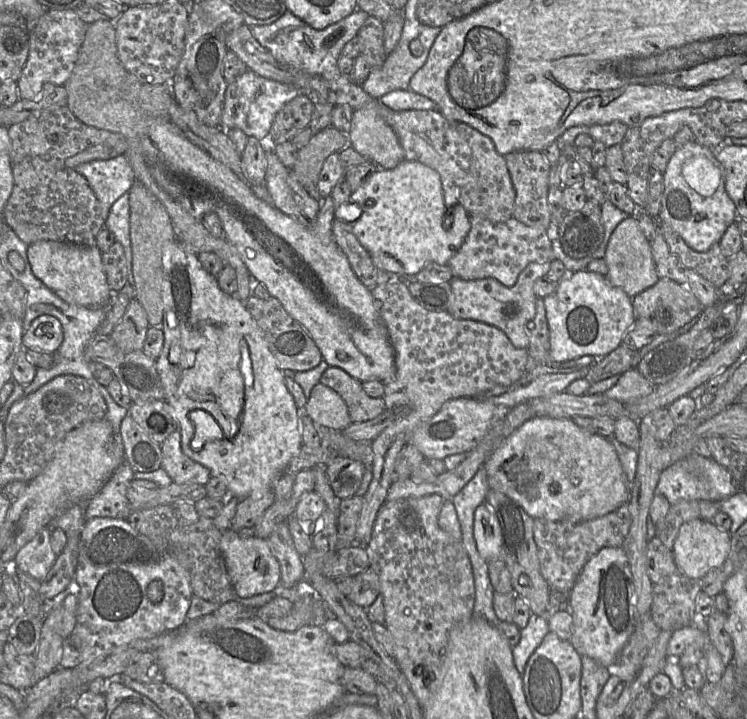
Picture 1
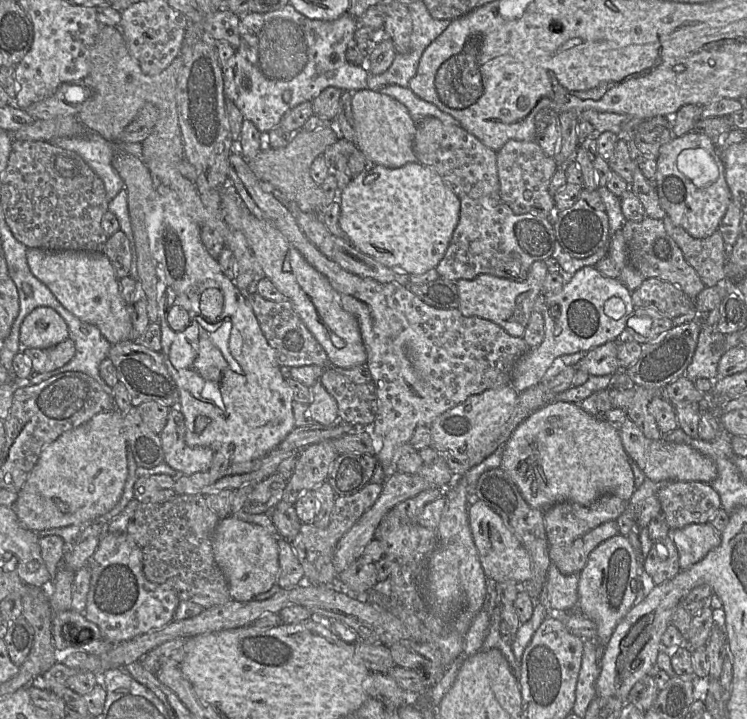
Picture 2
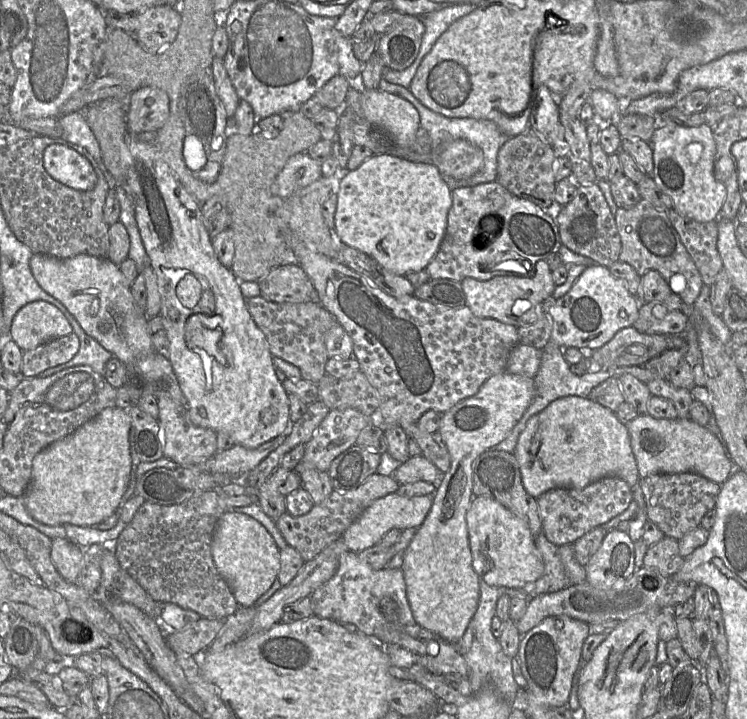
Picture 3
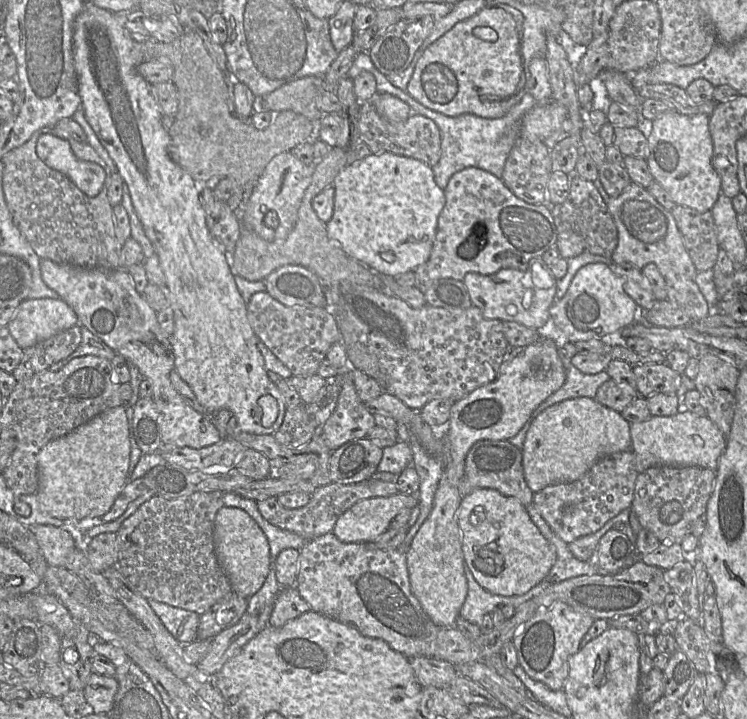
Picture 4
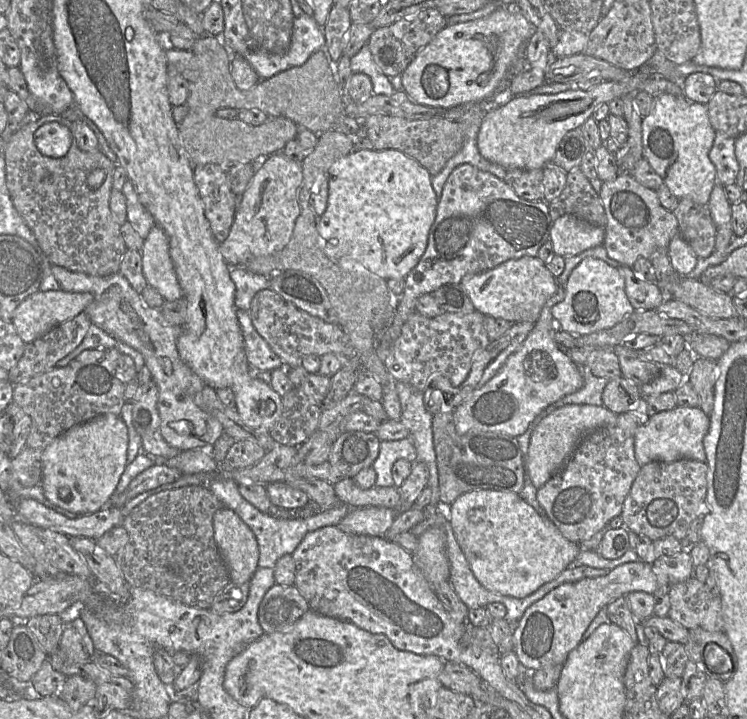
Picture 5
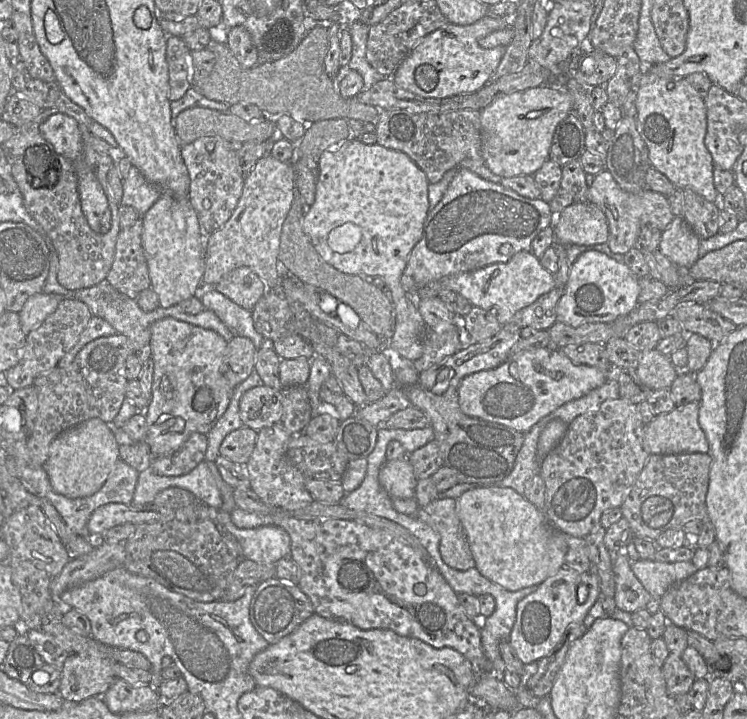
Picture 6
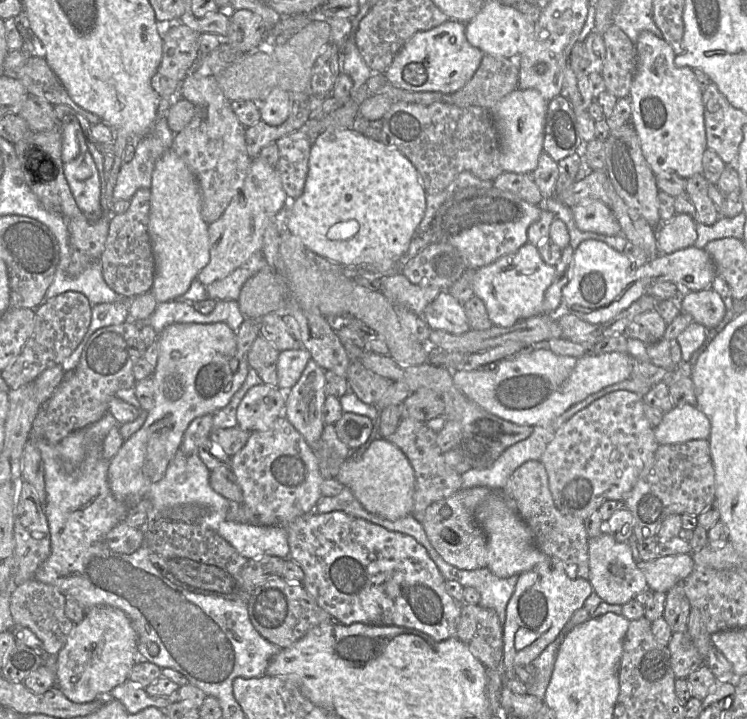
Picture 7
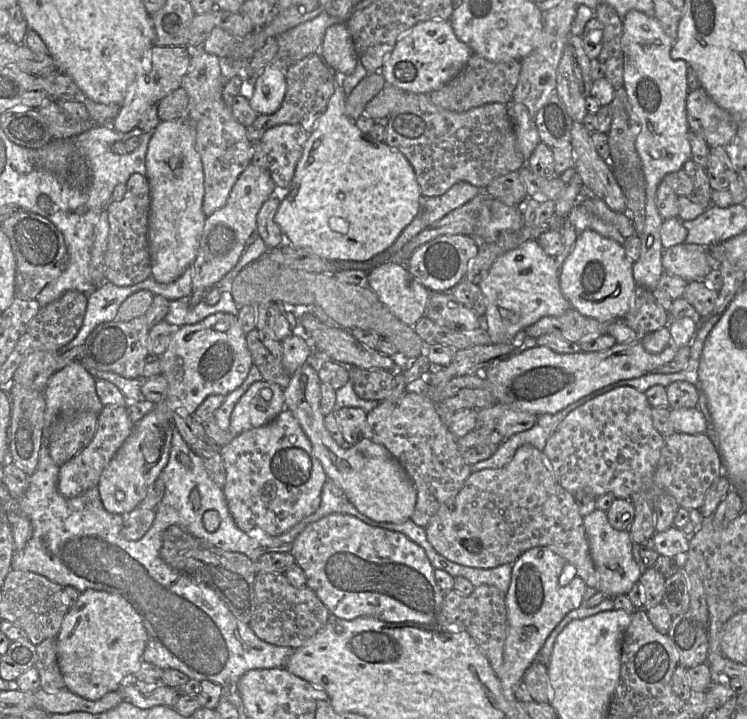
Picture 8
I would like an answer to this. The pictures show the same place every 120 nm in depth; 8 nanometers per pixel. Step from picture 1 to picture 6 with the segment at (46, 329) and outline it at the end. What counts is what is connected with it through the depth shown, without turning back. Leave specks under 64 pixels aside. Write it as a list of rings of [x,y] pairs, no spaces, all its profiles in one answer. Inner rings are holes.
[[[43,291],[30,296],[18,313],[22,331],[28,335],[40,326],[57,309],[63,299],[65,297],[62,295],[46,294]]]

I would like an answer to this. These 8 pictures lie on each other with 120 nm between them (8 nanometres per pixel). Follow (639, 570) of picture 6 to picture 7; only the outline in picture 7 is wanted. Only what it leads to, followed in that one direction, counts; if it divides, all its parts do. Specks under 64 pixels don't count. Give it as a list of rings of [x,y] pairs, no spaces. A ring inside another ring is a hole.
[[[679,554],[642,561],[638,567],[644,573],[650,590],[667,593],[692,573],[695,563],[691,554]]]

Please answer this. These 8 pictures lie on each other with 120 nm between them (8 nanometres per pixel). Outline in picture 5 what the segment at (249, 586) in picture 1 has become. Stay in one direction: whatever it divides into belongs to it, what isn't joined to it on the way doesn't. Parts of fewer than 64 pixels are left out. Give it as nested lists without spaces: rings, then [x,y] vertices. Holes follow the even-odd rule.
[[[221,507],[213,516],[214,538],[232,582],[250,582],[258,568],[259,547],[249,526],[236,512]]]

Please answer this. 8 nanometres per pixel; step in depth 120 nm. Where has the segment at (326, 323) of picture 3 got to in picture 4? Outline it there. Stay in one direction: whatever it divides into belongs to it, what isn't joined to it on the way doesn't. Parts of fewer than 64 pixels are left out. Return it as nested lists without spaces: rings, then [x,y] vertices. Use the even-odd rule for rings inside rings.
[[[266,291],[251,296],[247,304],[247,317],[258,339],[294,376],[316,374],[330,347],[341,341],[337,322],[329,308],[288,307],[275,300]]]

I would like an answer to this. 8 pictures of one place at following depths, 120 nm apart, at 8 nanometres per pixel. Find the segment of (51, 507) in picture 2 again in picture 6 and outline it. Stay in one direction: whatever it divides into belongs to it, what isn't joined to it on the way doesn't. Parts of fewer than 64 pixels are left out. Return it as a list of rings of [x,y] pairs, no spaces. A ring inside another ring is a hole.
[[[99,418],[86,420],[58,435],[43,465],[53,490],[67,498],[88,497],[98,492],[120,459],[120,445],[111,424]]]

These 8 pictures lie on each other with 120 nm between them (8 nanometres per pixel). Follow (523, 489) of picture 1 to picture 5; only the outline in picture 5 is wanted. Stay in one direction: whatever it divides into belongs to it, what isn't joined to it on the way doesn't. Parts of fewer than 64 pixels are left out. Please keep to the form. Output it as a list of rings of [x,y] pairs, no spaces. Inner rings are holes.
[[[568,404],[544,417],[531,434],[528,453],[524,462],[526,475],[533,485],[537,489],[542,487],[563,468],[585,435],[606,425],[615,424],[617,415],[603,405]]]

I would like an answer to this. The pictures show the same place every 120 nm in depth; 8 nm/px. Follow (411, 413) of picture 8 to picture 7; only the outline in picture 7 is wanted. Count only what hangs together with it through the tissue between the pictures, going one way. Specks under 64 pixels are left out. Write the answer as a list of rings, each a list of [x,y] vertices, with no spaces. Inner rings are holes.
[[[402,417],[396,431],[388,436],[386,440],[396,445],[407,456],[415,474],[415,492],[414,492],[414,504],[413,504],[413,517],[422,524],[425,510],[433,503],[447,498],[460,489],[462,489],[461,475],[451,468],[445,462],[444,453],[440,450],[437,444],[438,433],[430,429],[426,422],[418,421],[410,417]]]

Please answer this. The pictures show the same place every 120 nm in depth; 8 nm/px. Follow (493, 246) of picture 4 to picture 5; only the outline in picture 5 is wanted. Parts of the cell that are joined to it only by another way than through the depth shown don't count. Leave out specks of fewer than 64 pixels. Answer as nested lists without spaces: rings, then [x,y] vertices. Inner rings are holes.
[[[471,164],[457,166],[448,177],[441,198],[438,201],[436,217],[430,228],[427,247],[418,264],[405,277],[404,290],[400,297],[393,297],[394,314],[392,322],[378,343],[375,338],[375,350],[385,364],[389,348],[399,337],[402,327],[415,312],[418,298],[433,293],[447,283],[459,284],[466,274],[477,274],[490,270],[510,259],[523,256],[536,257],[539,248],[550,240],[553,222],[549,213],[549,203],[544,199],[530,201],[519,197],[503,180]]]

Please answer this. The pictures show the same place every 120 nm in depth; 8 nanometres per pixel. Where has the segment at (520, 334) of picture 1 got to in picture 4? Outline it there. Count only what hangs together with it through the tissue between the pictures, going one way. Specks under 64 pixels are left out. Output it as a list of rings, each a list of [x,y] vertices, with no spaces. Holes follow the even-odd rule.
[[[541,257],[532,258],[527,263],[526,270],[500,269],[491,275],[469,272],[462,282],[472,306],[479,308],[484,318],[516,322],[536,329],[540,336],[556,333],[551,329],[549,309],[554,302],[557,280]]]

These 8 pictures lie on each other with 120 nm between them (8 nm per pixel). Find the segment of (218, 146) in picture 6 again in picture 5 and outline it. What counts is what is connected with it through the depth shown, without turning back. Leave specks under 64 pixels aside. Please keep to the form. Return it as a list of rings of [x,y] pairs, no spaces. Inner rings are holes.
[[[218,164],[193,166],[194,182],[204,204],[204,214],[218,243],[229,235],[238,208],[225,167]]]

